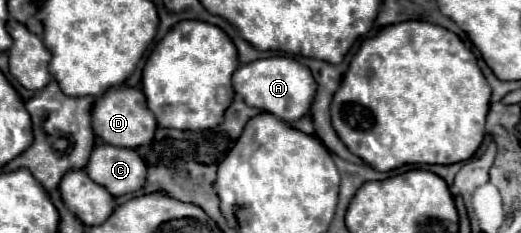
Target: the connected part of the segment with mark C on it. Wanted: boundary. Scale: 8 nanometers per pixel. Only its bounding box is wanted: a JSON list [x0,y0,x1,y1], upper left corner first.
[85,144,145,196]

